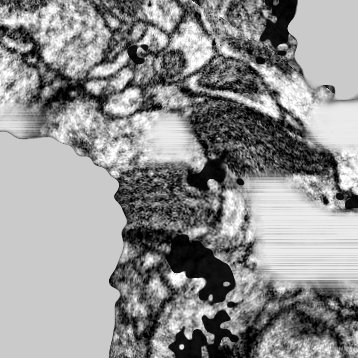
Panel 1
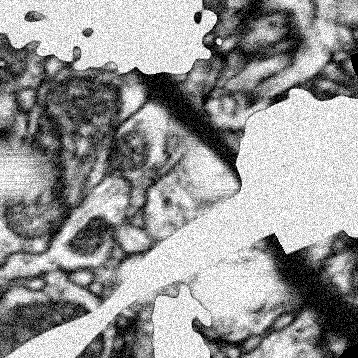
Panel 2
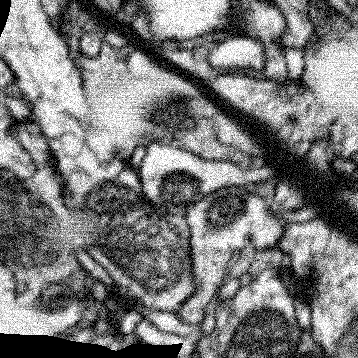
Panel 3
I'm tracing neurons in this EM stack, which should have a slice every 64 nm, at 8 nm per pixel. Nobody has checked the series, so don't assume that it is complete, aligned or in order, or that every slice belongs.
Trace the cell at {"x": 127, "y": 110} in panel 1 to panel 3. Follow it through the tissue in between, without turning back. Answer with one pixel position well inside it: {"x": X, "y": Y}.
{"x": 175, "y": 179}

